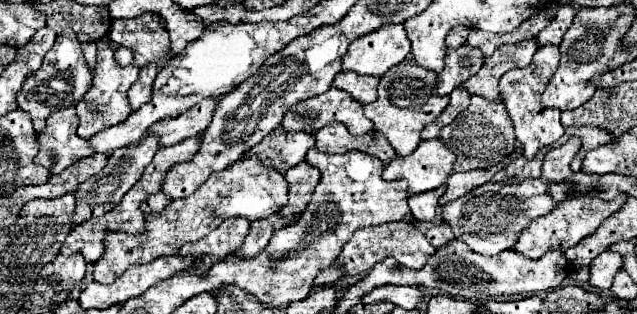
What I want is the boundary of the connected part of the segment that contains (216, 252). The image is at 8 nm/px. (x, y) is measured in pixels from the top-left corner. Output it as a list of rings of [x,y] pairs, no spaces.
[[[227,218],[219,228],[211,230],[203,240],[189,242],[179,250],[179,256],[197,256],[203,258],[205,268],[191,268],[197,274],[203,274],[215,260],[229,256],[237,246],[243,244],[249,234],[251,222],[247,218]]]

